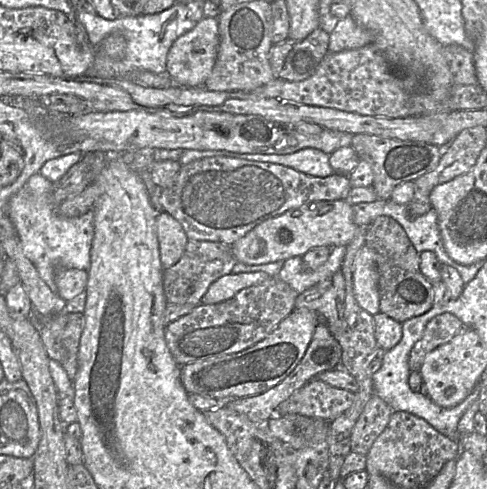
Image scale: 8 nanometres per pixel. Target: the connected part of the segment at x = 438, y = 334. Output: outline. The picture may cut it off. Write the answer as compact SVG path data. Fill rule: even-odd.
M451 313L433 317L425 326L422 337L413 345L408 357L411 372L420 372L425 356L437 347L448 343L465 328L463 323Z

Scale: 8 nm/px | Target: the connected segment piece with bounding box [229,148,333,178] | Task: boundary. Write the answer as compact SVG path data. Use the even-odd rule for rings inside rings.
M305 148L284 155L233 153L229 158L282 165L313 177L325 178L333 174L329 155L315 148Z

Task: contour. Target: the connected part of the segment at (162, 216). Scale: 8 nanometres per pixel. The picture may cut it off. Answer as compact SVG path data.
M165 211L157 214L155 227L161 263L166 270L180 260L189 239L182 225Z

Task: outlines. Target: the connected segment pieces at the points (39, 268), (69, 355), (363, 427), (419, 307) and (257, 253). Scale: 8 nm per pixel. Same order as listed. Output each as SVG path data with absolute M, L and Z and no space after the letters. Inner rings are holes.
M40 173L33 174L26 185L7 203L6 215L13 226L23 254L31 261L39 277L50 290L58 295L54 279L56 265L87 271L90 266L90 251L95 227L94 209L90 209L77 217L63 217L57 213L58 206L50 201L54 185ZM31 189L37 194L42 194L36 204L30 203Z
M65 311L50 317L39 329L48 357L61 363L71 380L78 370L78 351L84 326L83 313Z
M373 395L353 427L350 437L351 451L366 455L376 438L386 428L392 413L394 410L389 405Z
M380 216L363 229L363 236L365 246L373 252L377 266L379 312L402 324L429 311L433 307L434 287L421 273L420 253L414 248L401 225L390 217Z
M344 200L313 201L259 223L231 247L238 263L261 265L302 257L316 247L347 246L357 231L352 205Z

